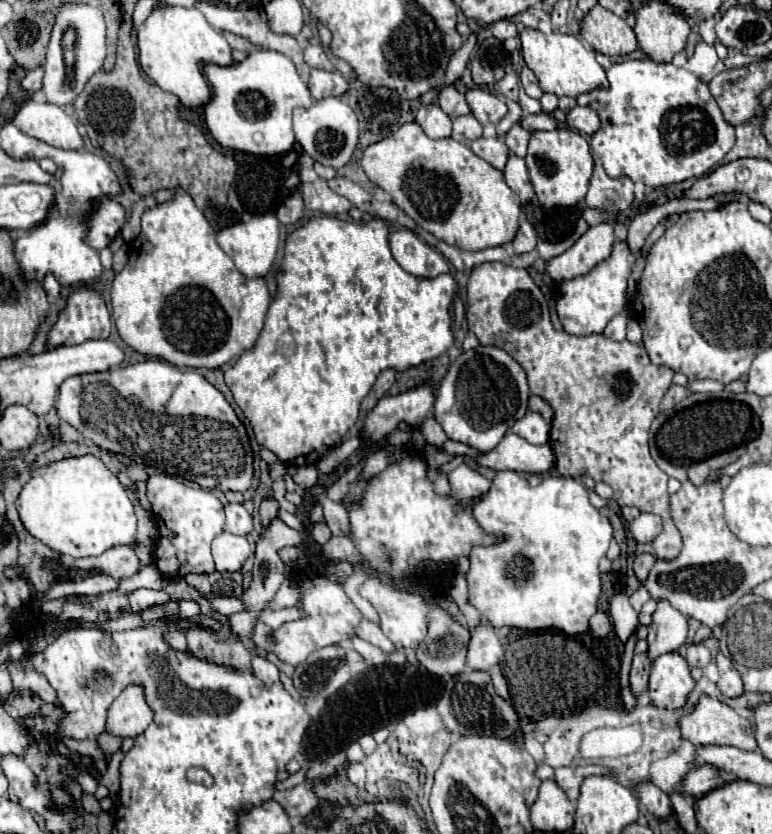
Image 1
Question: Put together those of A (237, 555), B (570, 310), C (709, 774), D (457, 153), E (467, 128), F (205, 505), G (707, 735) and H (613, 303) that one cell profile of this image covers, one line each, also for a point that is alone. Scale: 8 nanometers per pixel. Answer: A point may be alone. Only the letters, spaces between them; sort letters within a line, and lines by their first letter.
A
B H
C
D
E
F
G

